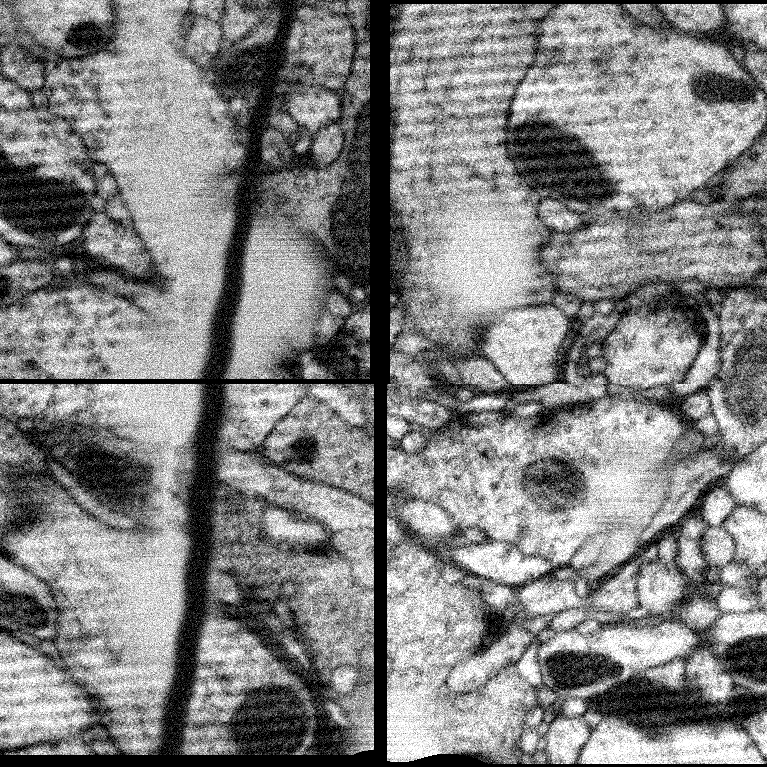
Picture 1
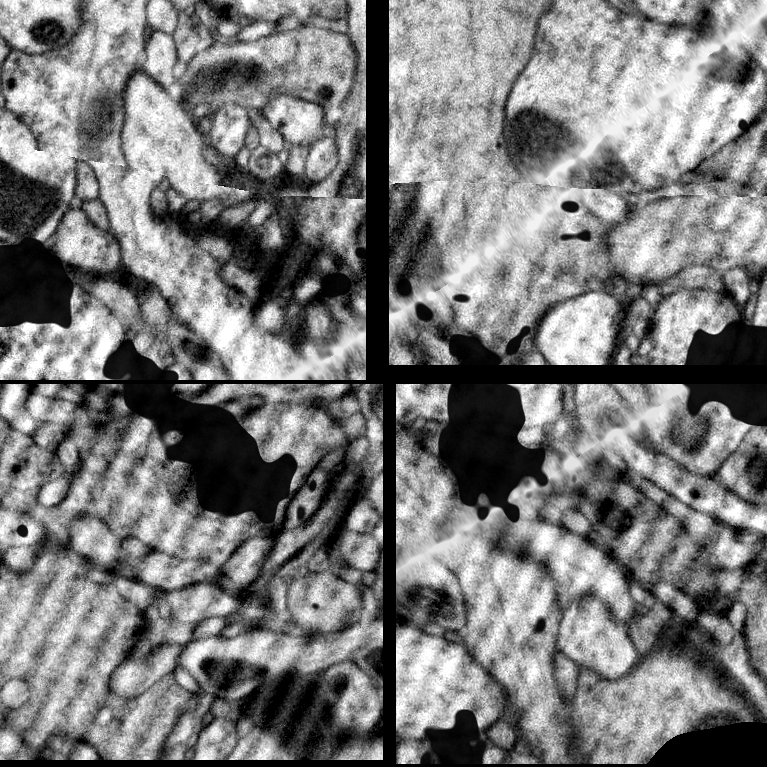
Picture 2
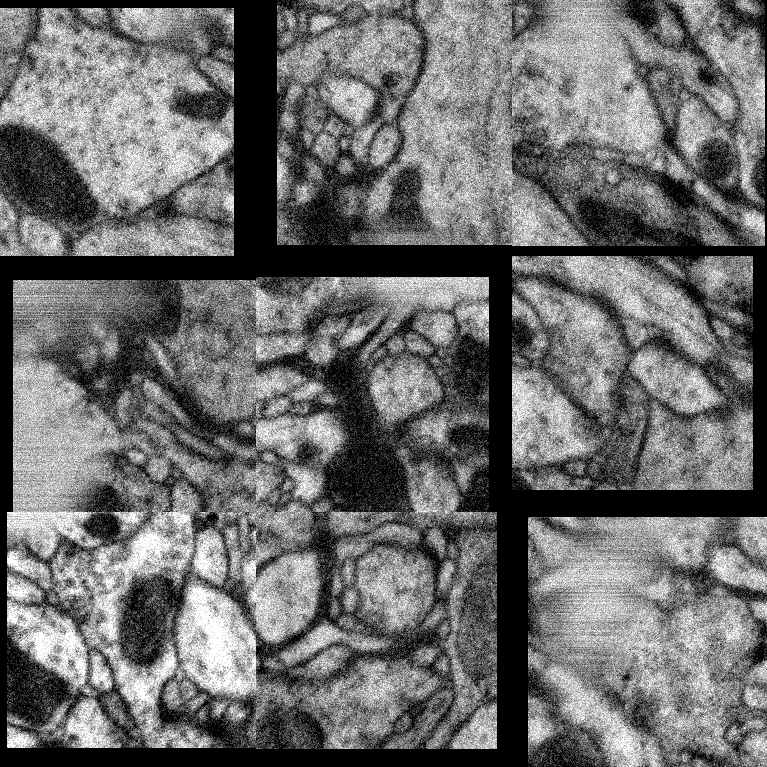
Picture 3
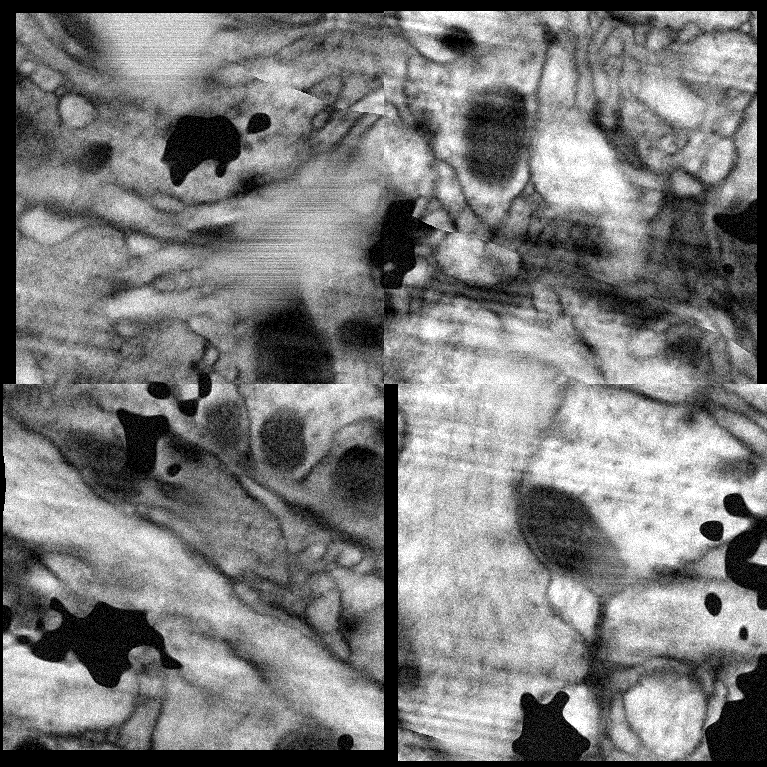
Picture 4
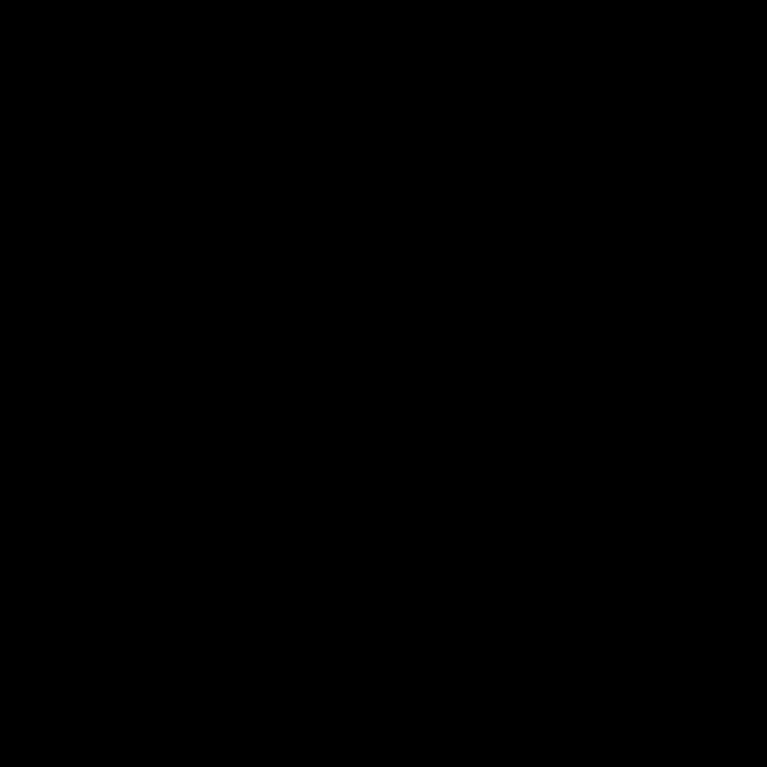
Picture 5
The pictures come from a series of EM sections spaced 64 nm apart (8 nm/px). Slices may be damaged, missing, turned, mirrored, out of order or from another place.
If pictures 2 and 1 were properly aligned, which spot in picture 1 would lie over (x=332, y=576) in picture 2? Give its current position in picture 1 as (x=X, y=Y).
(x=683, y=572)

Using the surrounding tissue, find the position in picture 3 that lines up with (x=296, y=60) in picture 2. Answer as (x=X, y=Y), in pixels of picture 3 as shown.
(x=361, y=49)

